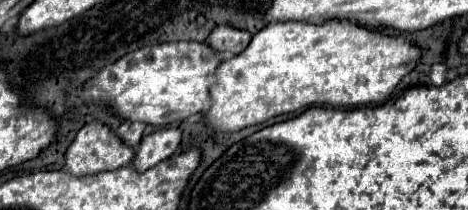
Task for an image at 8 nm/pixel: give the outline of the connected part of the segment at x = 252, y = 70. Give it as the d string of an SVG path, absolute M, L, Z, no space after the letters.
M278 21L278 23L270 23L266 25L262 31L258 31L248 49L242 51L240 55L236 55L234 59L228 59L224 61L220 67L218 67L218 73L216 73L216 83L212 85L210 93L212 93L212 107L204 113L204 121L208 123L208 127L212 127L214 131L240 131L248 125L258 125L258 123L264 123L276 115L282 115L282 113L292 113L292 111L298 111L302 107L308 107L308 105L334 105L334 107L344 107L344 105L368 105L368 103L382 103L388 99L388 95L394 91L394 87L400 83L400 79L404 75L408 75L420 61L422 57L422 51L410 43L408 39L404 37L390 37L390 35L382 35L378 31L372 31L368 27L362 27L362 25L350 25L350 21L326 21L322 25L312 25L312 23L306 23L306 21Z

